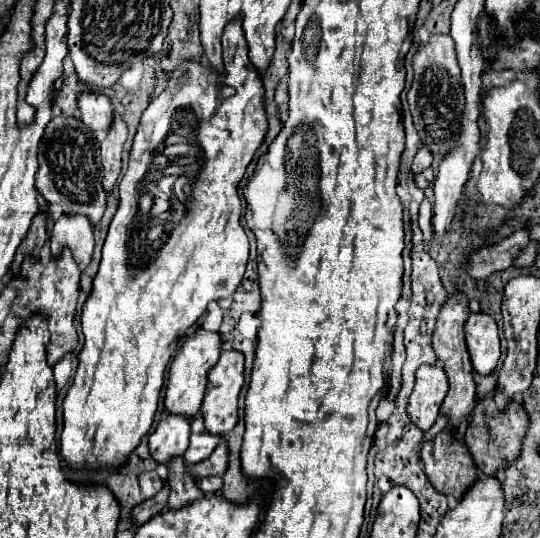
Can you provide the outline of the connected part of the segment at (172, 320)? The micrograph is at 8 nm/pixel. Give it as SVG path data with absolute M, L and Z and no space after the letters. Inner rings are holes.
M241 16L233 18L223 28L221 42L223 66L227 70L215 72L213 68L203 66L201 60L183 60L171 72L163 92L151 100L141 116L129 166L119 184L119 208L109 224L103 258L93 278L91 294L83 304L81 324L85 344L79 352L73 384L63 402L65 426L61 434L61 454L75 468L111 468L127 460L153 424L165 368L179 338L199 320L209 300L229 298L245 274L249 242L239 222L241 200L237 186L255 152L263 144L269 126L261 74L247 56ZM221 84L235 88L235 96L223 98ZM163 180L171 186L163 188ZM145 194L153 200L147 214L141 212L139 204ZM157 200L163 202L163 208L155 206Z

